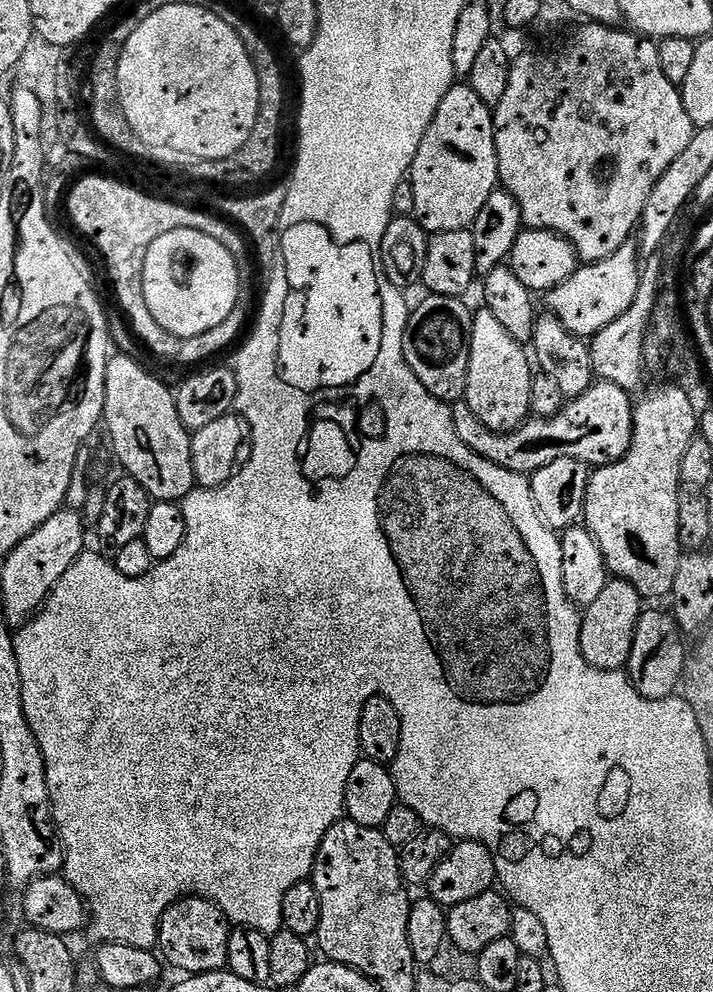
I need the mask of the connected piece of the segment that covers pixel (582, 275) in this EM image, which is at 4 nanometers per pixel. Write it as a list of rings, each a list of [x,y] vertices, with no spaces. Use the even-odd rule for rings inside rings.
[[[635,243],[623,244],[610,258],[602,258],[597,264],[581,263],[562,286],[558,286],[554,291],[547,293],[547,311],[554,313],[558,322],[570,330],[570,334],[581,338],[591,338],[597,336],[602,329],[610,326],[634,302],[638,294],[642,267],[640,268],[641,257],[638,255],[638,248]]]

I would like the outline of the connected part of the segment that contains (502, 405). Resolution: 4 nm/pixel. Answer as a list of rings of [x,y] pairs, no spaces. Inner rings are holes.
[[[477,311],[472,317],[470,366],[464,399],[490,431],[512,432],[529,419],[533,375],[534,364],[525,345],[512,338],[492,312]]]

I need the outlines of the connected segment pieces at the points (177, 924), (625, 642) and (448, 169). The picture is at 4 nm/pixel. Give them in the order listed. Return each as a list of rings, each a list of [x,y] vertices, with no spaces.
[[[190,896],[177,900],[164,911],[160,919],[158,948],[163,959],[181,968],[184,974],[219,972],[229,967],[229,933],[230,921],[220,907],[200,896]]]
[[[619,578],[609,579],[606,590],[598,594],[593,604],[583,609],[580,621],[580,653],[590,666],[607,672],[627,669],[630,650],[634,646],[634,634],[640,621],[642,597],[630,582]]]
[[[457,83],[446,94],[446,98],[442,98],[412,163],[410,181],[416,207],[415,219],[420,221],[424,231],[429,234],[471,229],[478,218],[478,210],[486,206],[486,198],[490,198],[490,194],[497,191],[499,179],[493,109],[486,102],[482,102],[482,98],[478,98],[478,94],[474,94],[474,90],[467,83]]]

